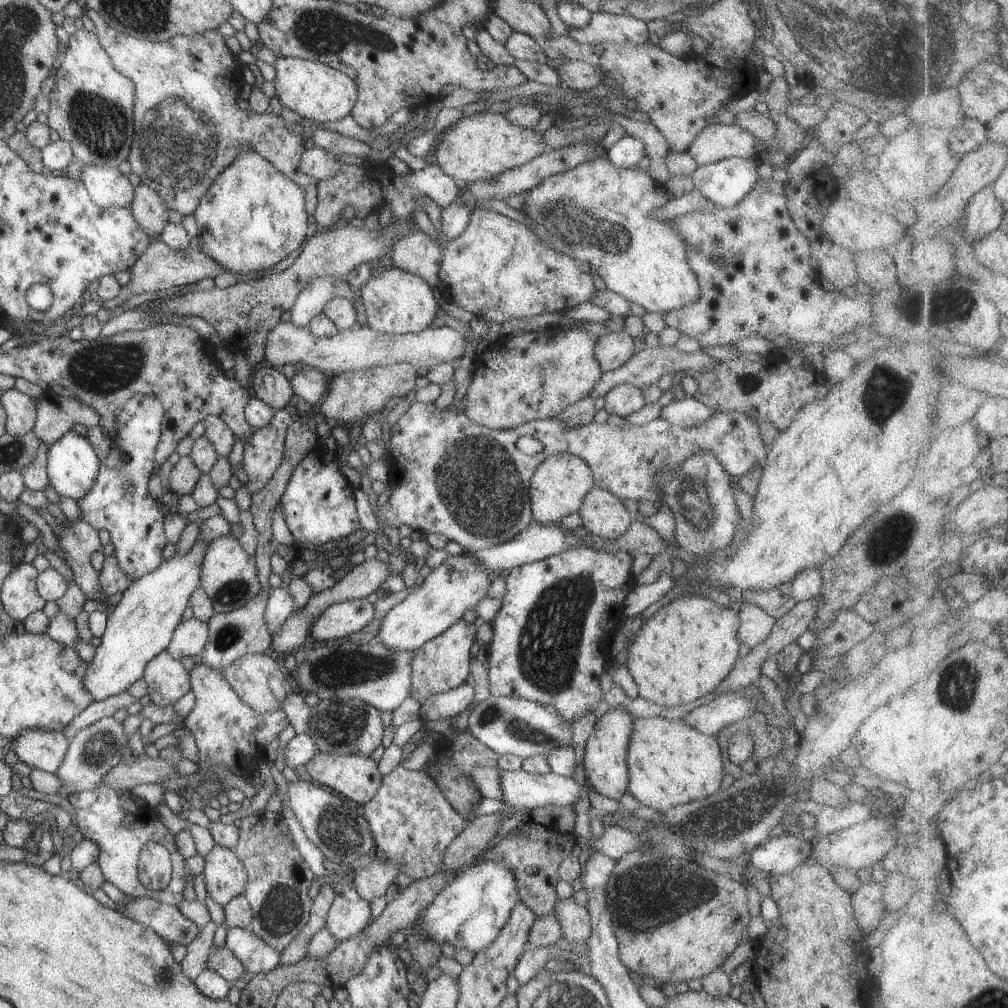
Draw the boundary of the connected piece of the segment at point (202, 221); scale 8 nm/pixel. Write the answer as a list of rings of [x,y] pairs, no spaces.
[[[245,149],[220,172],[216,180],[211,181],[192,212],[198,228],[197,248],[226,268],[227,272],[246,274],[251,270],[270,268],[303,244],[307,232],[308,214],[304,209],[307,197],[305,190],[279,172],[258,152]]]

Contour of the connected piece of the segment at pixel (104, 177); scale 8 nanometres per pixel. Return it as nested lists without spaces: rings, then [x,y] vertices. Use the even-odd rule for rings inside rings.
[[[85,165],[80,170],[80,181],[89,198],[101,209],[129,207],[134,187],[117,167]]]

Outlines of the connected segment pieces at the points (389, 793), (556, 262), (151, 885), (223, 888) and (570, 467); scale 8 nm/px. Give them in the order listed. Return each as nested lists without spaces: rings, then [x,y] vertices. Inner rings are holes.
[[[397,765],[382,778],[376,793],[363,805],[363,809],[365,820],[374,838],[375,851],[389,859],[398,872],[407,874],[413,881],[431,876],[440,870],[445,847],[463,827],[463,820],[457,817],[452,806],[445,801],[441,789],[424,773],[423,768],[410,771]]]
[[[473,209],[467,226],[459,236],[441,246],[441,264],[438,272],[440,291],[449,301],[463,310],[483,316],[493,322],[504,323],[510,318],[529,318],[541,313],[563,312],[588,301],[595,291],[592,273],[579,270],[578,260],[549,248],[530,228],[503,214],[489,209]]]
[[[145,843],[138,852],[136,870],[139,882],[152,891],[167,886],[172,874],[168,850],[157,843]]]
[[[214,844],[204,856],[202,877],[207,894],[221,907],[244,892],[246,870],[231,849]]]
[[[568,452],[550,454],[544,458],[530,476],[528,496],[532,520],[542,525],[558,524],[563,516],[578,512],[583,497],[594,486],[592,472],[587,463]]]

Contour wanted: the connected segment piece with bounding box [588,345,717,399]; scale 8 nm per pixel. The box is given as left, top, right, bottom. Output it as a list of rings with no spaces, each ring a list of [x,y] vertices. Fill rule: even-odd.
[[[656,346],[655,348],[645,347],[643,350],[636,351],[628,358],[621,366],[616,369],[603,371],[600,373],[598,381],[591,387],[588,395],[595,399],[598,396],[604,396],[604,394],[619,383],[629,383],[636,386],[638,389],[642,389],[649,384],[656,382],[658,377],[663,376],[671,372],[672,374],[677,374],[677,372],[685,370],[698,371],[699,369],[704,369],[705,367],[710,367],[714,365],[717,360],[710,358],[706,354],[698,351],[693,351],[692,353],[683,353],[676,350],[674,346]]]

